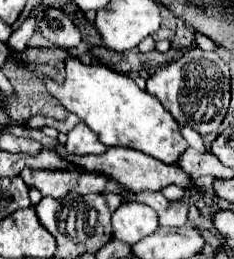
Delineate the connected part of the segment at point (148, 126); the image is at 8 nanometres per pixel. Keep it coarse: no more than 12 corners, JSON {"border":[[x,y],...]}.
{"border":[[65,61],[47,89],[107,147],[163,163],[179,123],[129,75]]}

